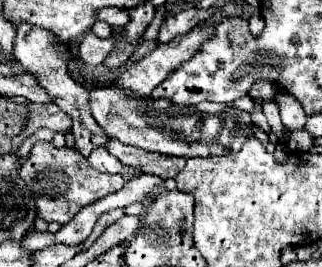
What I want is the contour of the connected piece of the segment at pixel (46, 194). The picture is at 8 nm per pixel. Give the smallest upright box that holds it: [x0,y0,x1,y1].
[18,142,124,224]

